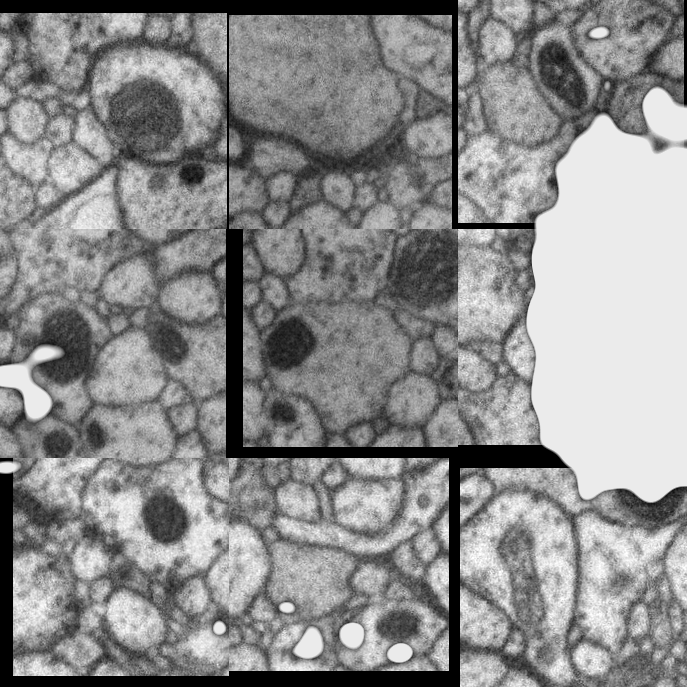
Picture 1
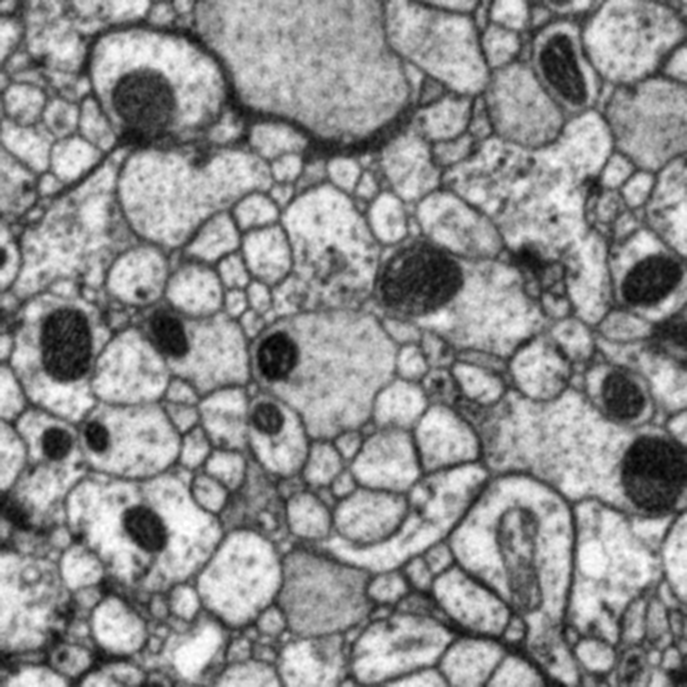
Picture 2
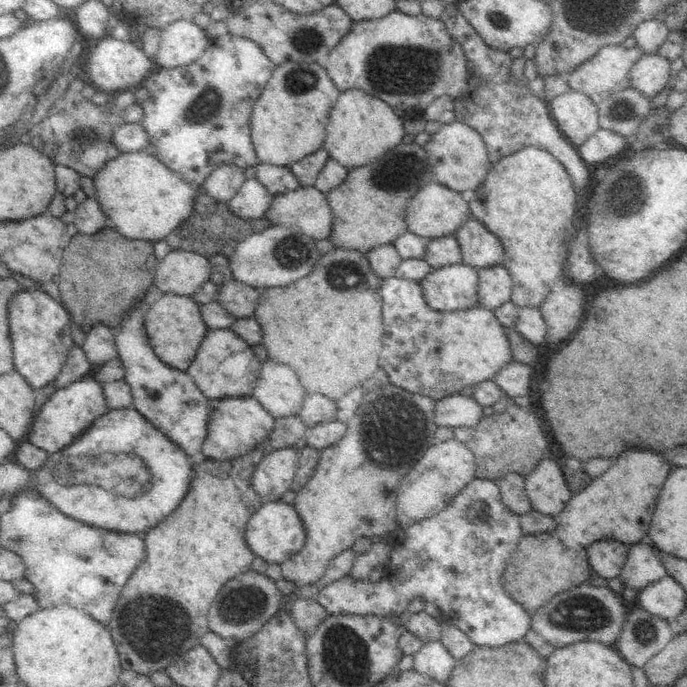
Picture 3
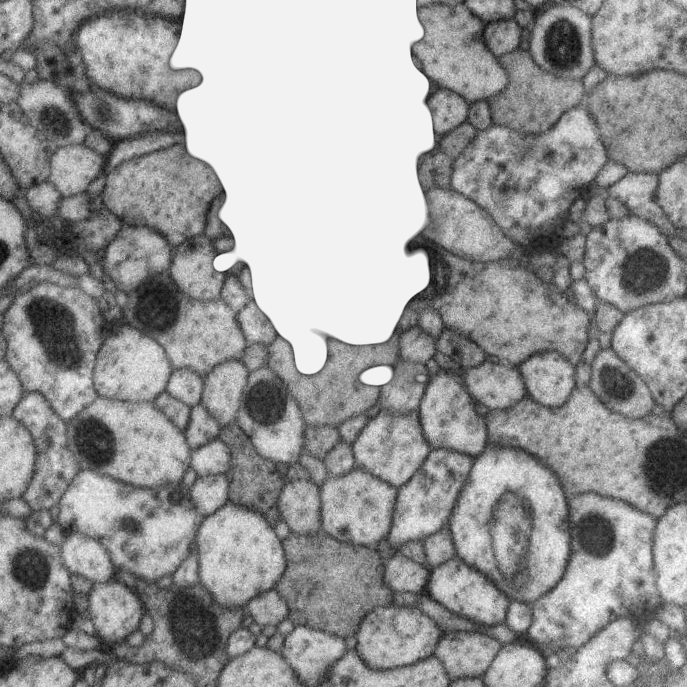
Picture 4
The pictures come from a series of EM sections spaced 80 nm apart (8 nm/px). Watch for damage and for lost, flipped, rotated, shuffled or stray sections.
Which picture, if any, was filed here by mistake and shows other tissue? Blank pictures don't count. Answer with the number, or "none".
none

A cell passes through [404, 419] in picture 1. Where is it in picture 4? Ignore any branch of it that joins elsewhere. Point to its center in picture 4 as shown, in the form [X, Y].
[401, 391]

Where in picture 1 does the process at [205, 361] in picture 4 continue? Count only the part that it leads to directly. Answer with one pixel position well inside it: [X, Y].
[209, 358]

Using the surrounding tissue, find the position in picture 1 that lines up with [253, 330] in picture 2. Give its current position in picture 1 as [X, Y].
[266, 318]

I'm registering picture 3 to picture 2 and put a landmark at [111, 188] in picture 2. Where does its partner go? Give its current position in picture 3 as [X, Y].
[543, 147]

